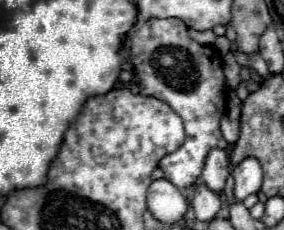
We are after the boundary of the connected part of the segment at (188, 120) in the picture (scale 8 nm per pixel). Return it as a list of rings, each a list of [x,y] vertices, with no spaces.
[[[175,17],[169,19],[149,19],[133,37],[133,45],[131,45],[131,59],[133,59],[133,67],[139,79],[139,89],[141,95],[151,95],[157,97],[161,101],[165,101],[181,119],[185,125],[185,143],[175,151],[165,155],[159,161],[159,167],[165,173],[165,179],[171,181],[175,187],[183,189],[183,187],[191,187],[197,177],[203,171],[205,165],[205,157],[209,153],[209,149],[213,147],[227,147],[221,131],[219,131],[219,119],[225,113],[225,77],[223,77],[223,67],[221,67],[221,57],[217,53],[215,47],[205,47],[195,43],[189,35],[187,35],[187,25]]]

